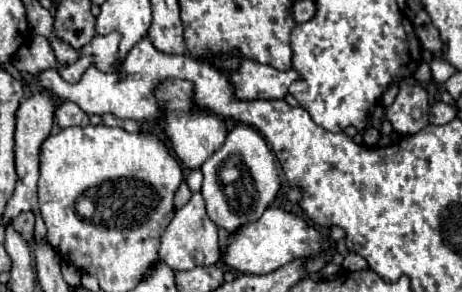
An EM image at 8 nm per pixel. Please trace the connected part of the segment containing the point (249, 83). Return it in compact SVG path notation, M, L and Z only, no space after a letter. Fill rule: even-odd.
M245 59L241 69L227 73L239 99L283 99L291 83L299 81L297 71L279 71L269 65Z

